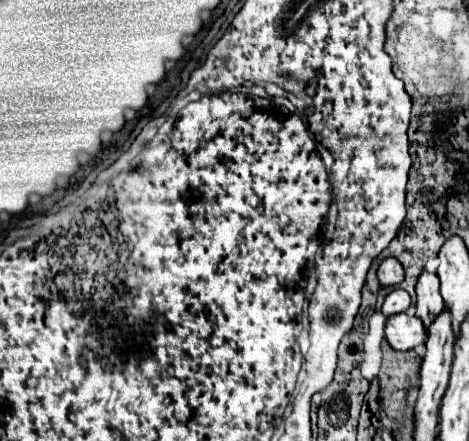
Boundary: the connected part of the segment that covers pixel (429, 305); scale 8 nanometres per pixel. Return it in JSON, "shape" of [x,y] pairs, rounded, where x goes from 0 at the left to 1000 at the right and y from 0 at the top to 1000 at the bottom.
{"shape":[[[900,617],[891,644],[887,644],[887,721],[900,726],[908,753],[925,721],[947,703],[947,685],[938,680],[938,635],[930,635],[930,621]]]}

